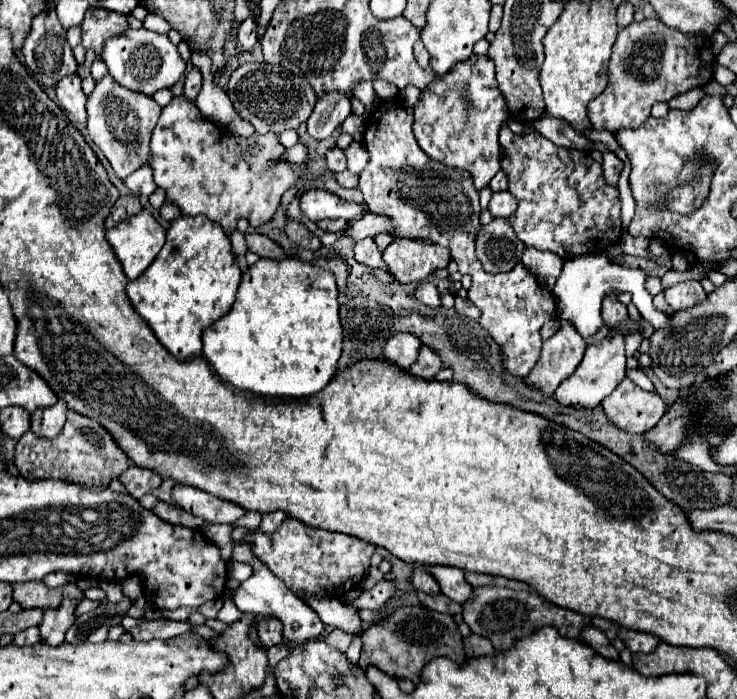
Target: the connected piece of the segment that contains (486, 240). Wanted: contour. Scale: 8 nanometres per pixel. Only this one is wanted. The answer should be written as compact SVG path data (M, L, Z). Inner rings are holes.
M494 219L490 225L482 225L476 235L476 257L490 273L512 271L522 261L524 247L506 219Z

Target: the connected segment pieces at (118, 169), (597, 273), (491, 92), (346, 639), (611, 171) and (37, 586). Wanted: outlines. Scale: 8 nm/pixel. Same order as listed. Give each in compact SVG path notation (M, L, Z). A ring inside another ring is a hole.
M106 75L96 83L96 89L88 97L86 109L88 109L86 127L90 139L106 155L118 179L124 179L138 167L150 163L150 133L162 111L162 107L152 97L144 93L134 93L116 83L110 75Z
M592 253L588 257L574 257L572 261L564 263L564 269L552 289L556 295L558 315L562 319L568 319L574 323L578 333L584 339L590 339L598 333L598 329L604 325L602 317L602 299L608 295L608 291L628 291L632 293L632 303L637 307L642 317L649 321L655 330L668 328L670 317L660 312L652 305L652 295L644 289L646 273L640 269L624 269L618 263L610 261L606 253Z
M472 55L468 61L456 65L448 77L442 77L442 81L432 83L422 91L422 97L414 107L414 137L428 157L448 167L468 171L476 191L482 191L500 171L498 129L506 119L508 107L498 91L492 61L488 61L488 57Z
M334 629L334 631L326 637L326 643L334 645L334 649L340 649L342 653L346 653L348 645L352 643L352 635L348 635L348 633L340 631L340 629Z
M604 153L602 169L604 169L604 181L612 187L618 187L618 177L624 169L624 163L614 153Z
M28 581L12 587L14 587L14 601L18 601L22 609L34 609L34 607L56 609L58 605L62 605L64 599L74 599L78 603L84 599L84 591L80 591L76 583L48 589L40 581Z

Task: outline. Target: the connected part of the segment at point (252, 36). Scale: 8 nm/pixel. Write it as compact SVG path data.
M246 19L238 29L238 41L244 47L244 51L252 51L258 45L258 33L256 33L256 21Z

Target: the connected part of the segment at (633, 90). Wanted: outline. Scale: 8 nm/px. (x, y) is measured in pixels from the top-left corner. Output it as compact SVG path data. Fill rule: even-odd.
M644 19L642 23L634 21L618 33L618 39L614 43L608 69L608 87L588 105L588 117L592 121L592 127L606 129L612 133L620 129L636 129L650 117L650 109L656 101L668 101L670 97L680 95L688 89L704 87L712 79L712 73L714 73L714 55L710 37L684 35L678 29L666 27L660 19Z

